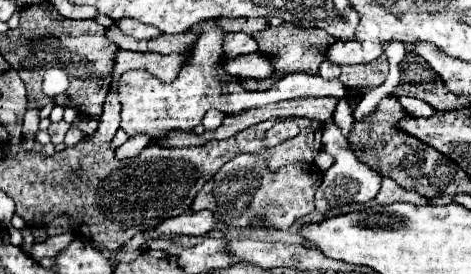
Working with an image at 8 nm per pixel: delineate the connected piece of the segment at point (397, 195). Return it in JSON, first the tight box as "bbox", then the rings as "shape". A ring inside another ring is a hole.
{"bbox":[376,179,428,205],"shape":[[[382,179],[382,187],[376,195],[376,201],[380,205],[390,205],[390,203],[396,203],[396,201],[406,201],[406,203],[414,203],[414,205],[426,205],[428,199],[414,193],[414,191],[406,191],[402,189],[396,181],[392,179]]]}

